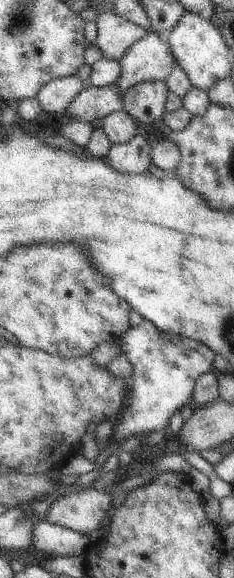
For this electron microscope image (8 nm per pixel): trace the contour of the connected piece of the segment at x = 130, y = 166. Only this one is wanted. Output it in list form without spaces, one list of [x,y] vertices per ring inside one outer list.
[[[137,131],[133,140],[127,144],[116,144],[105,156],[106,164],[110,164],[116,172],[122,174],[142,174],[151,166],[151,147],[146,133]]]

